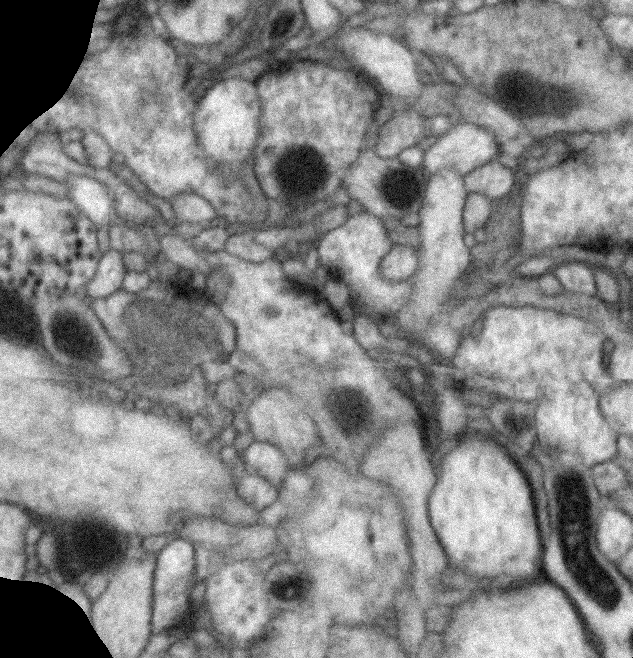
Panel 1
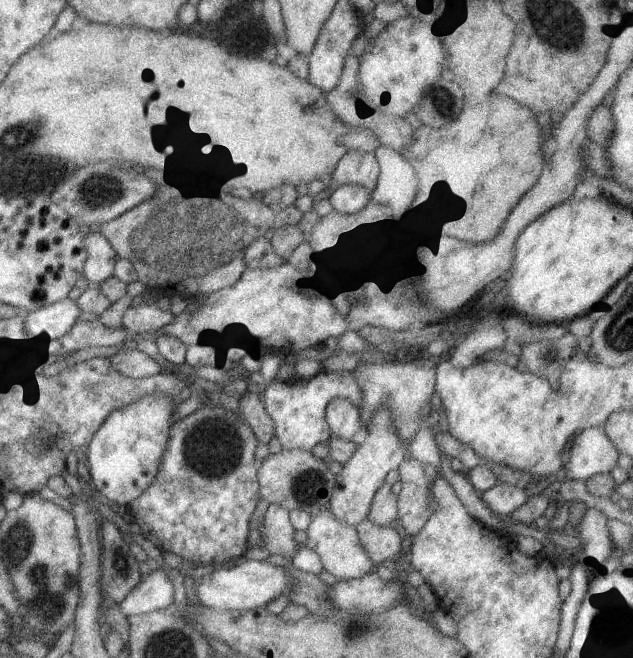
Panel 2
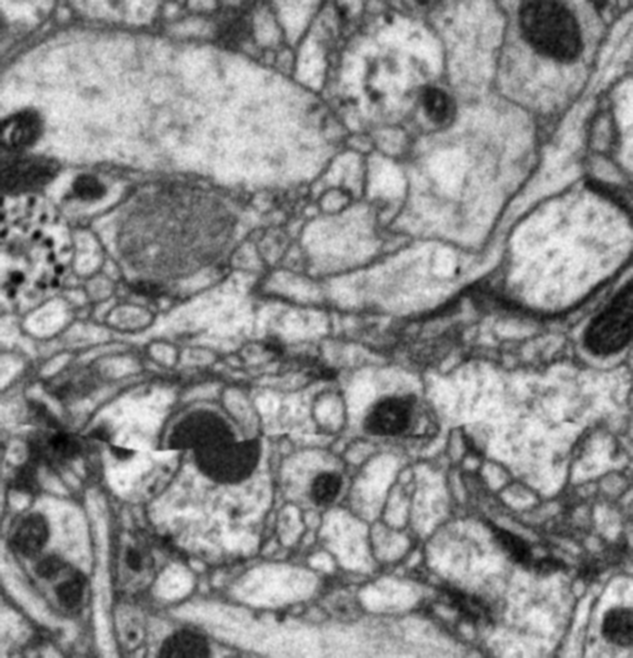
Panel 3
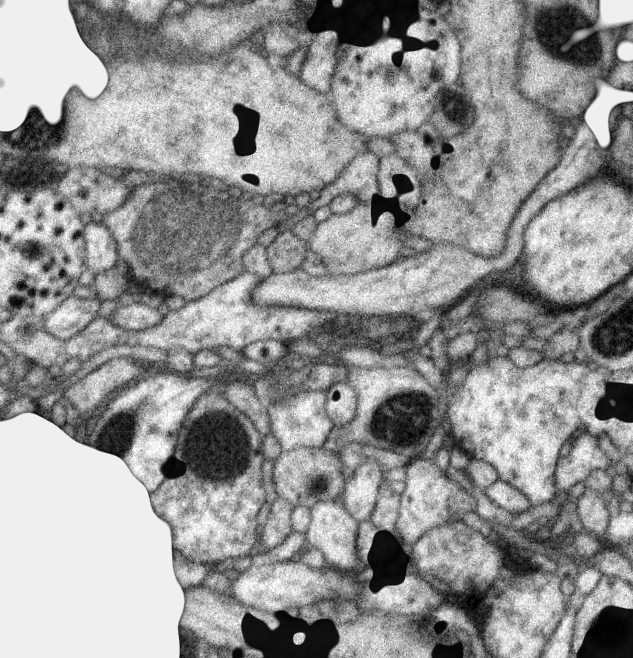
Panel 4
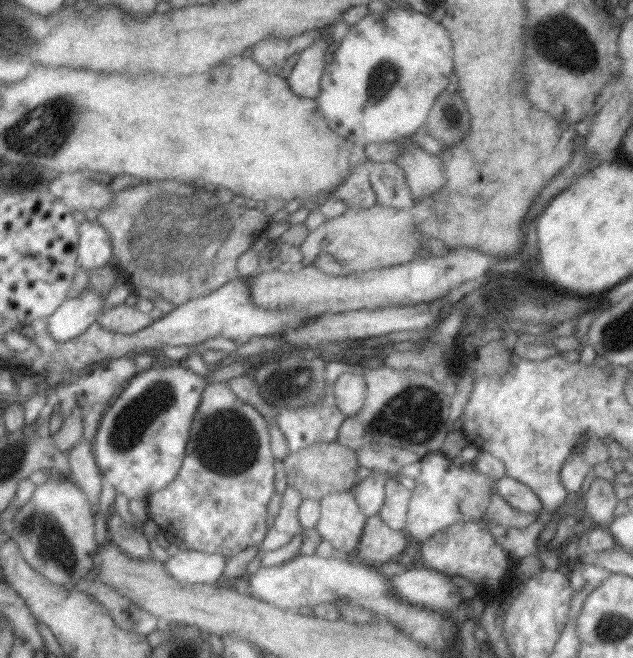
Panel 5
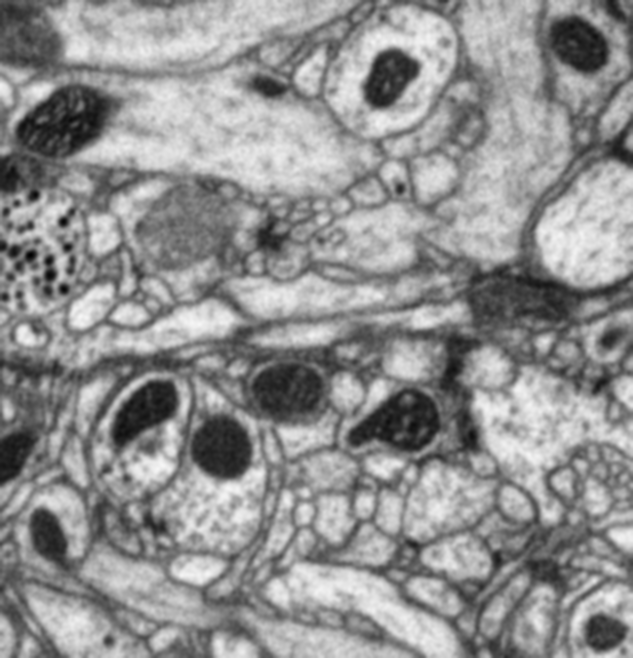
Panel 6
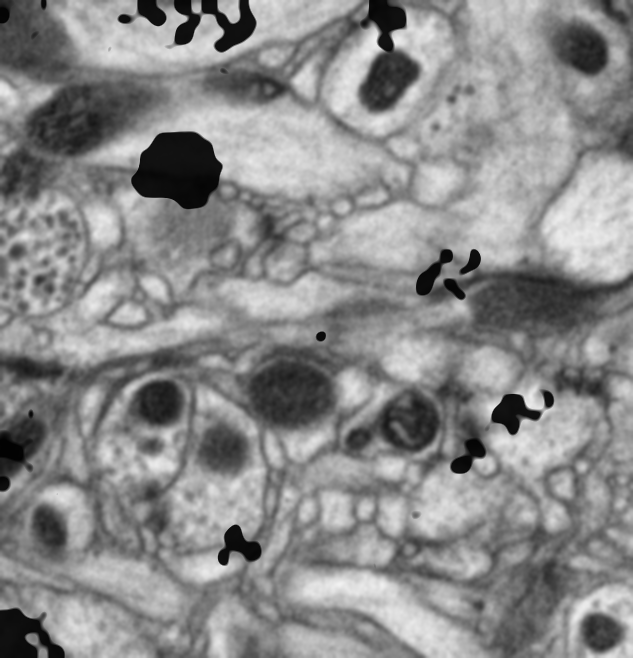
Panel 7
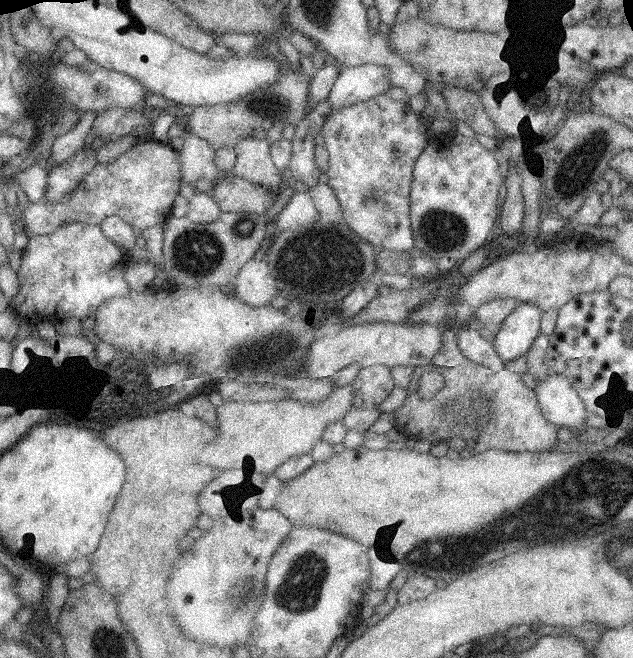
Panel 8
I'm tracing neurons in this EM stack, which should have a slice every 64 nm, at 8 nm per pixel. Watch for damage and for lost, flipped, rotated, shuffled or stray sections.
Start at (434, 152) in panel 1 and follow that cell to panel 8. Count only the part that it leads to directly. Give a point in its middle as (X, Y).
(253, 164)

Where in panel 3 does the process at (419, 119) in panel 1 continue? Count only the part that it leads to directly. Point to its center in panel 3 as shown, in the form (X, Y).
(291, 527)

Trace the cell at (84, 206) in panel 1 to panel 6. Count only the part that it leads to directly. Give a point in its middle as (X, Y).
(91, 309)

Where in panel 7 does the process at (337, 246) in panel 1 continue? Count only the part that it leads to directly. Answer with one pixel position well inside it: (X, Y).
(301, 446)

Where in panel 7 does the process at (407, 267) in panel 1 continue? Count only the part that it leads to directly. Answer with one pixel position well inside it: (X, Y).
(354, 386)

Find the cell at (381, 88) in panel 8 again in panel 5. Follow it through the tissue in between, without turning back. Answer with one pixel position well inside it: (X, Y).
(190, 567)

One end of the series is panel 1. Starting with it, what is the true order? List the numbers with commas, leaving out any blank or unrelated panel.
1, 2, 3, 4, 5, 6, 7, 8

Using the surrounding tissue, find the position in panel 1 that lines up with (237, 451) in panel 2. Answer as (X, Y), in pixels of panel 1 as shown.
(323, 184)

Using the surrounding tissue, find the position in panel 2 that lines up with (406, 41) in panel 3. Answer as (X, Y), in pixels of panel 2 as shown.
(418, 41)

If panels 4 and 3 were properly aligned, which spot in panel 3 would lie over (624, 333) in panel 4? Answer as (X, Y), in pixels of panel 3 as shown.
(612, 333)

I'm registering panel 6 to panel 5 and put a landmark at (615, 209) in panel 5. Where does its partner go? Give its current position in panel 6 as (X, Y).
(608, 213)

